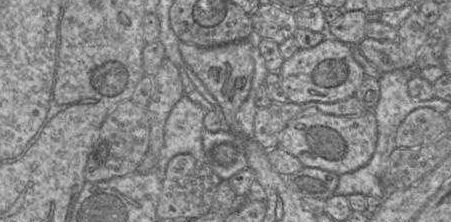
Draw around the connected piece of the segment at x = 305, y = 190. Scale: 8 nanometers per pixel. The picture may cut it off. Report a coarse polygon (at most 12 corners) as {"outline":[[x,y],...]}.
{"outline":[[305,166],[284,177],[300,196],[334,194],[335,173]]}

